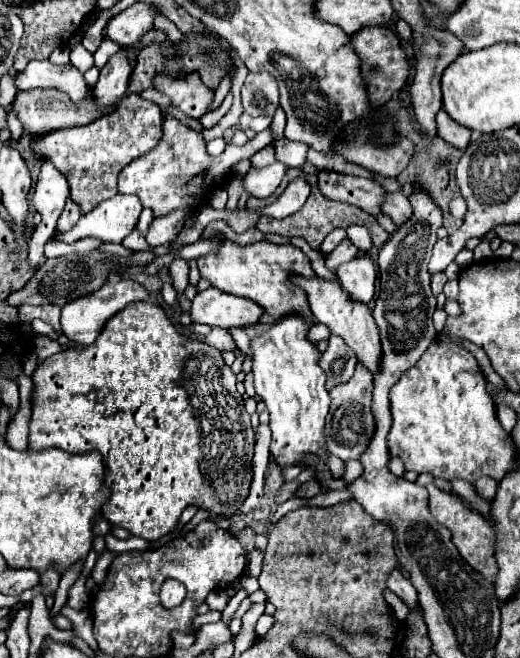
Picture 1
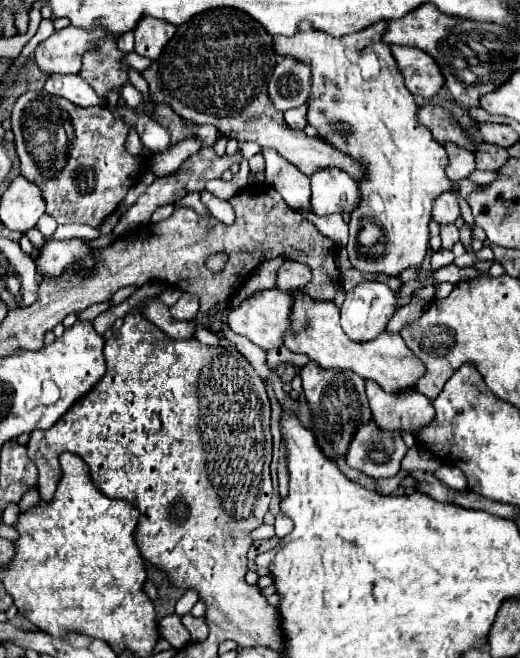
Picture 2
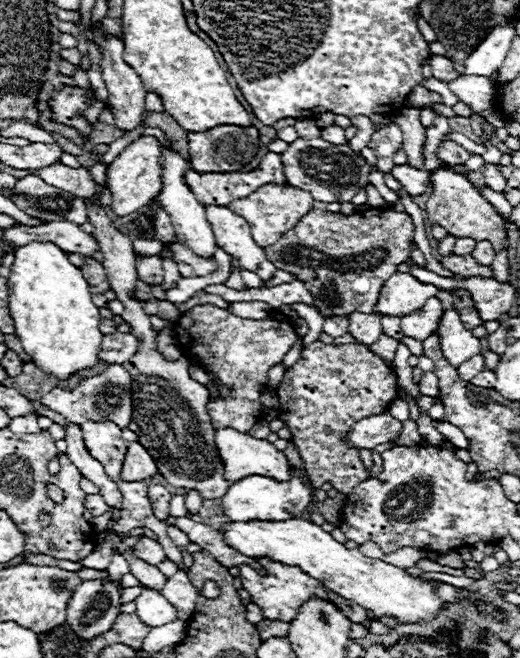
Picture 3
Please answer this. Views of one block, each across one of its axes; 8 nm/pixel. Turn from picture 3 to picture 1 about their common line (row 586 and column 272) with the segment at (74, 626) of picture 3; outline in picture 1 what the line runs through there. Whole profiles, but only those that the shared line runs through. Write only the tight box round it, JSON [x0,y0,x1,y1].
[242,72,280,116]

